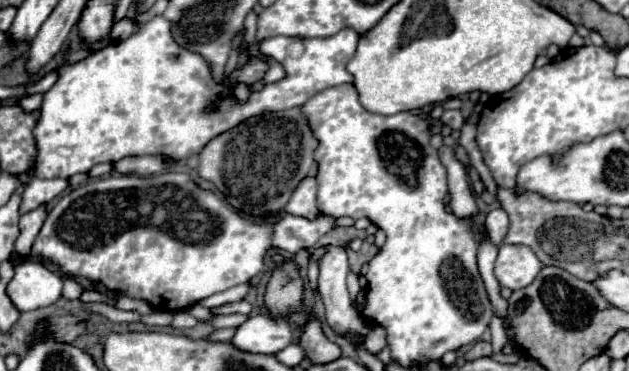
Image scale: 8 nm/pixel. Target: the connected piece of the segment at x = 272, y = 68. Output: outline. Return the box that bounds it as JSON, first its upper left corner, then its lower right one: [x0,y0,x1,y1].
[249,58,287,90]

